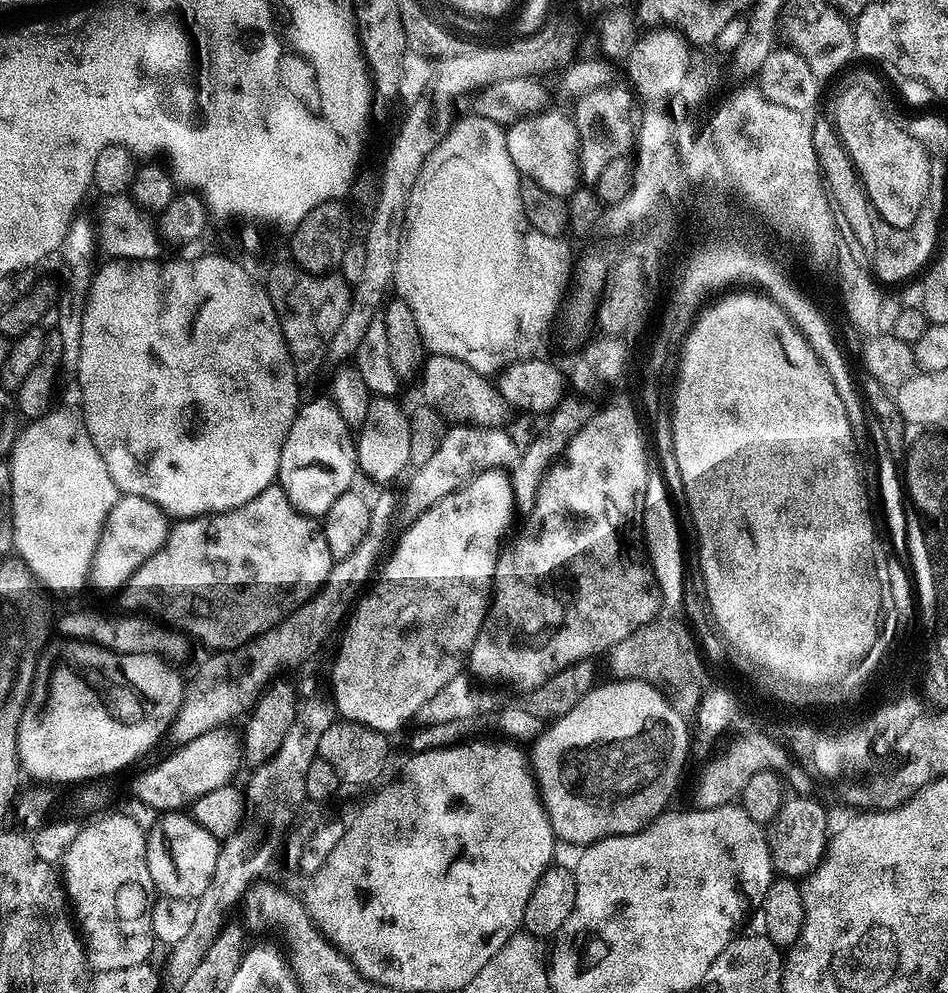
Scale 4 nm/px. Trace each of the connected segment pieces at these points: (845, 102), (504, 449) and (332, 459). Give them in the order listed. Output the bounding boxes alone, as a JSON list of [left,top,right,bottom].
[[834,84,931,228],[398,426,521,522],[276,399,358,518]]

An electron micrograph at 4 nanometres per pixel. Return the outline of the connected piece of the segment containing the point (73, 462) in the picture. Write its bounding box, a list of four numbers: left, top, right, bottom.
[10,407,122,593]

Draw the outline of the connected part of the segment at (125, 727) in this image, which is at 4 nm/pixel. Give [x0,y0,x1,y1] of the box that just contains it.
[18,638,185,784]

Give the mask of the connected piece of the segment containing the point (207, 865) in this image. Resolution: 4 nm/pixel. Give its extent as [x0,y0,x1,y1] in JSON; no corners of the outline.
[146,811,221,900]

